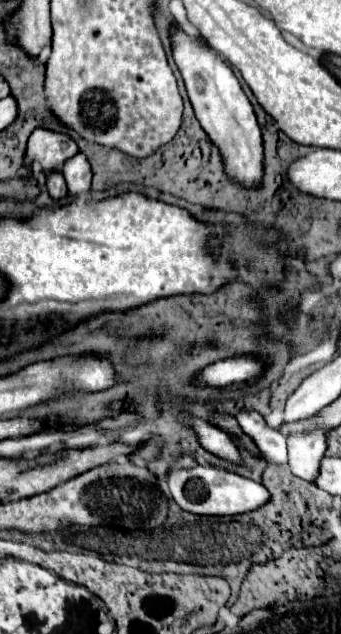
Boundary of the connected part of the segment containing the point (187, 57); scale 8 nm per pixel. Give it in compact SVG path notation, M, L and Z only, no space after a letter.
M178 24L170 26L170 42L174 62L184 78L196 118L208 132L210 140L214 140L220 152L224 152L226 172L242 184L258 186L262 178L262 134L252 104L246 98L232 68L216 52L210 50L202 36L190 36Z

